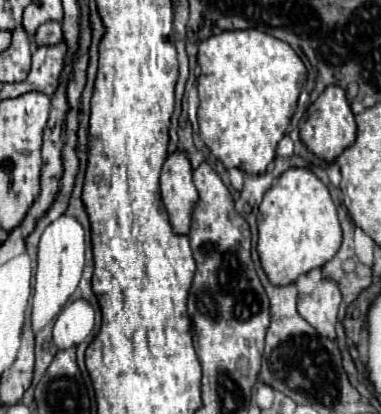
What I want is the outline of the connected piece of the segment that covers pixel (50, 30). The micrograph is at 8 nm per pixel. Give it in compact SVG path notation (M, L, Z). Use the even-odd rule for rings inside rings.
M56 21L42 23L34 33L34 43L38 45L58 45L62 41L62 27Z

